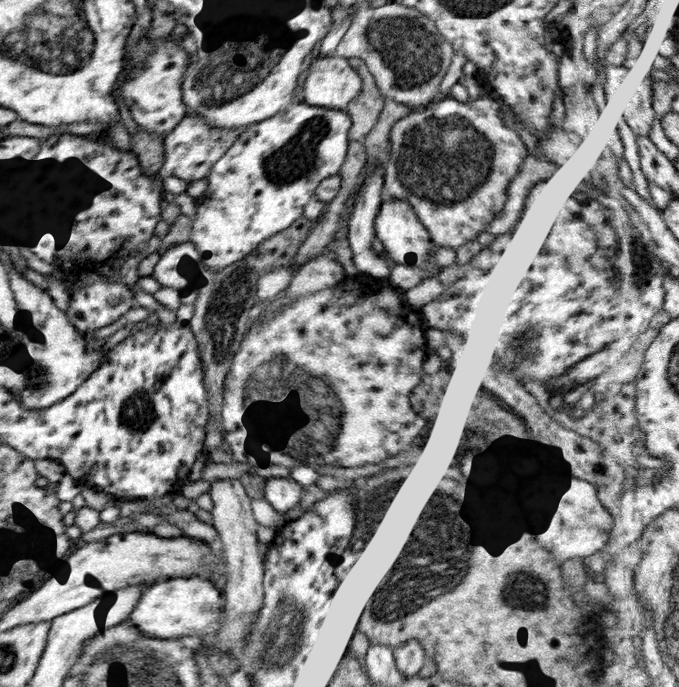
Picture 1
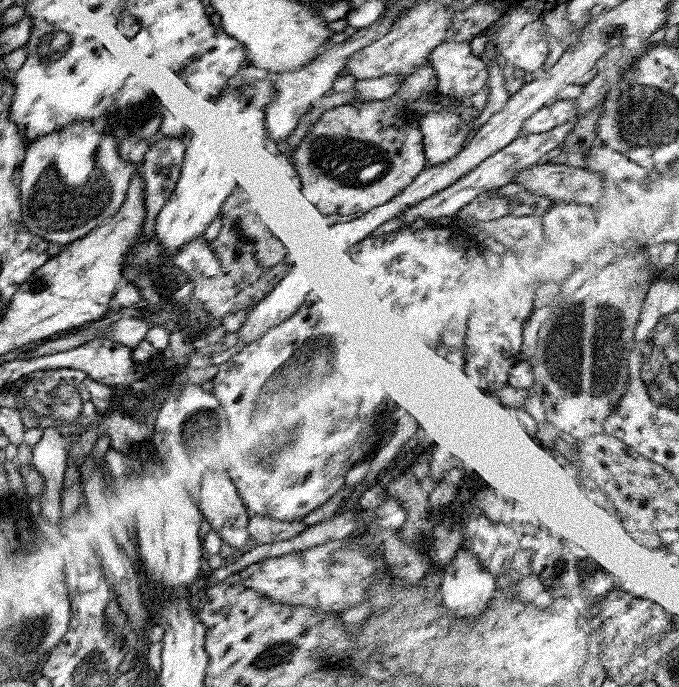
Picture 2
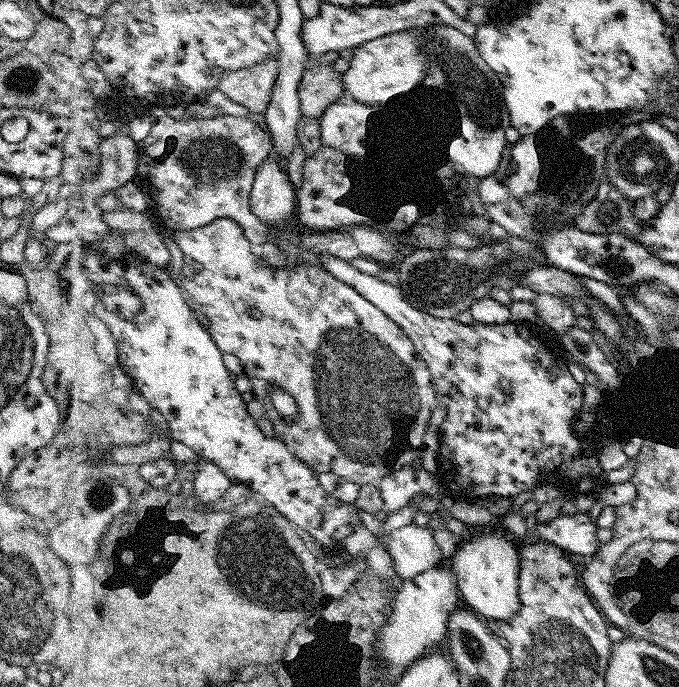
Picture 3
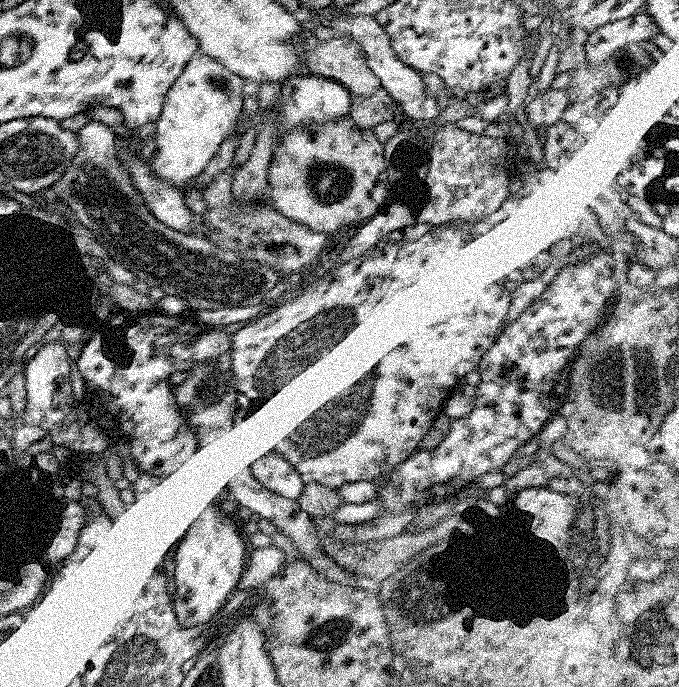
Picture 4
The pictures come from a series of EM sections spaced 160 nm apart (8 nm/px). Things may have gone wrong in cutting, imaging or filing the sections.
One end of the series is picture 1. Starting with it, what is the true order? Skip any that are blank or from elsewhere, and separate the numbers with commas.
1, 3, 4, 2

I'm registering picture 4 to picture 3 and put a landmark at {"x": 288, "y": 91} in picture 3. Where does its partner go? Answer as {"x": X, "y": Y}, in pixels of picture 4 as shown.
{"x": 387, "y": 90}

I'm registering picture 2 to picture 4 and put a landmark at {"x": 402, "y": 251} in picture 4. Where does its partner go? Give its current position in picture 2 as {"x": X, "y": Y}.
{"x": 411, "y": 249}

